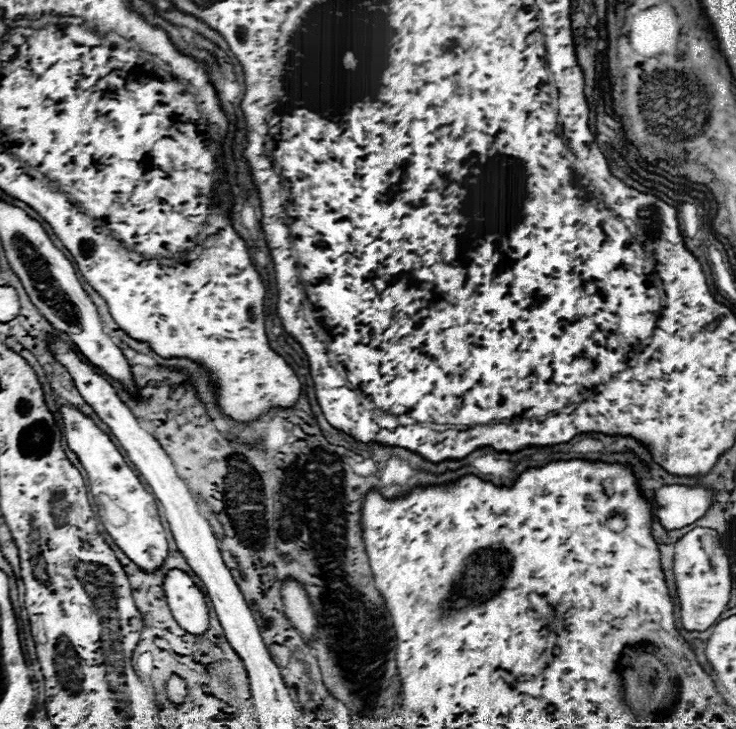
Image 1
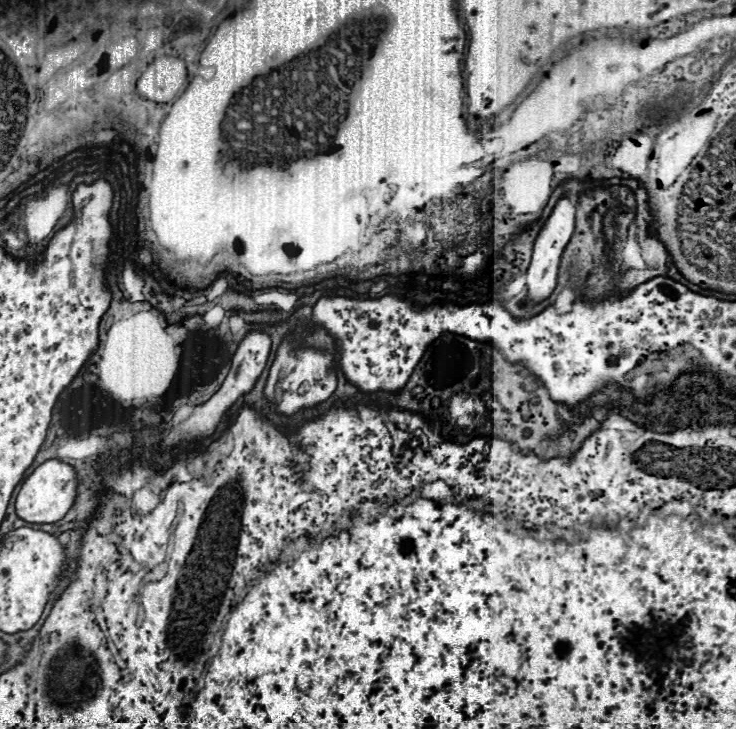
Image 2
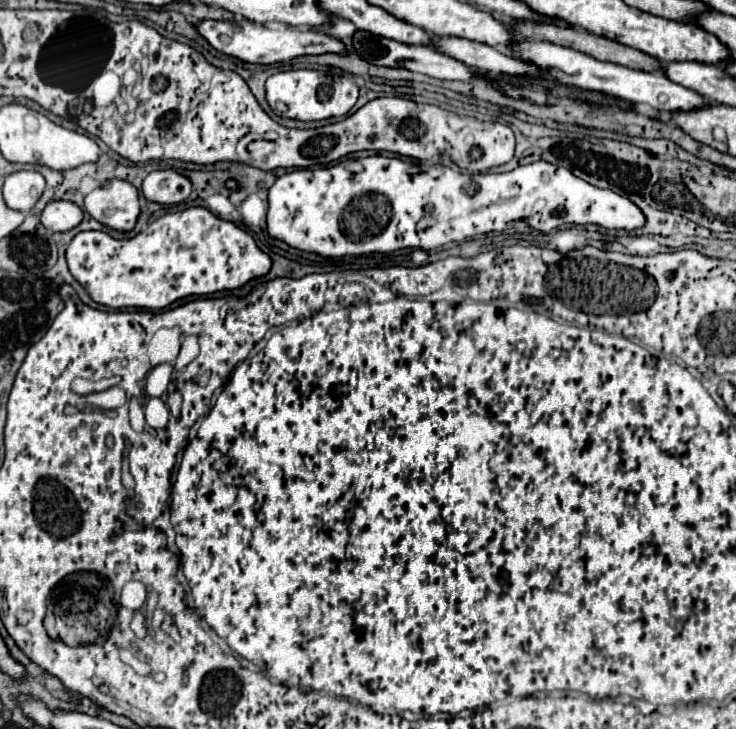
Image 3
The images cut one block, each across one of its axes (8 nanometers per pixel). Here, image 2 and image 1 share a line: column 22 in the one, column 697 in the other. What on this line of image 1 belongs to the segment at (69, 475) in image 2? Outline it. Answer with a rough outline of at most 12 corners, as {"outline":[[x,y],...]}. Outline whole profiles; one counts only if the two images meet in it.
{"outline":[[694,484],[654,490],[656,518],[666,530],[700,520],[714,490]]}

